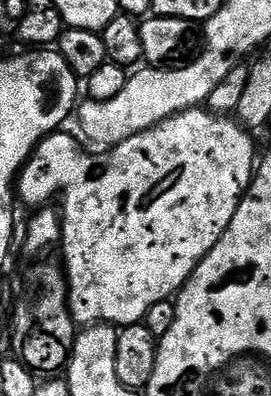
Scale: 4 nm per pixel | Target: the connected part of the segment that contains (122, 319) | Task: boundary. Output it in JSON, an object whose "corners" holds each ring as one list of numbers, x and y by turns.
{"corners":[[207,108,181,110,179,114,162,120,157,126,150,127,146,132,138,132,138,136,130,136,130,140,126,140,122,144,111,147,107,152,101,153,104,155,97,162,94,155,83,154,78,147,72,146,71,136,64,133,51,134,49,138,43,138,36,145,35,152,29,156,28,163,20,171,18,179,19,201,23,205,25,202,26,205,32,206,31,208,41,208,47,207,52,202,51,198,55,194,61,194,64,197,64,208,62,207,64,262,62,261,62,269,68,280,68,307,77,327,107,324,123,328,143,323,146,312,150,312,150,308,154,308,154,304,167,302,180,293,181,288,186,284,186,280,194,272,194,268,198,268,198,264,208,255,210,248,214,248,214,244,218,244,222,232,226,232,230,220,234,220,234,212,238,208,240,199,243,198,248,190,248,185,252,182,254,162,251,162,250,159,211,158,208,154,204,154,199,158,196,154,188,154,188,150,194,149,196,142,244,142,250,135,249,131,239,121,228,116,213,114]]}

